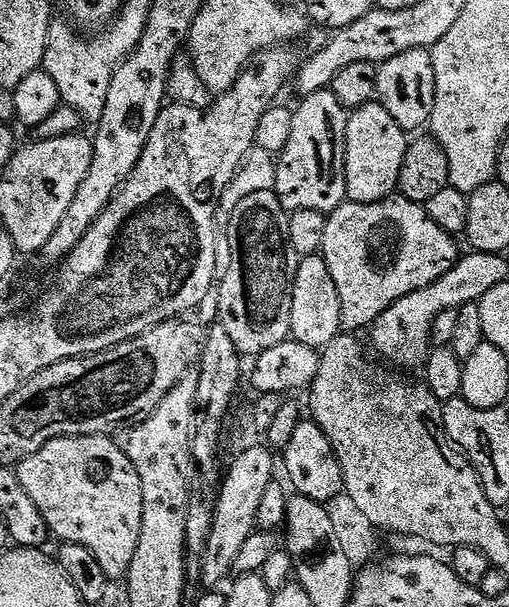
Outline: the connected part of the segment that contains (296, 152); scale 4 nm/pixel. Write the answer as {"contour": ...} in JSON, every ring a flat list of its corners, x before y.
{"contour":[[326,86,318,88,317,92,306,95,301,101,302,104,295,108,292,113,292,120,290,122,290,136,286,138,285,148,276,157,275,161,275,175,276,175,276,187,275,191,278,196,282,198,288,198,288,196,302,196,305,202,311,202,307,200,321,200,324,196,329,196,333,192,333,188,341,188,345,182,345,121,347,119,347,108,332,87]]}

